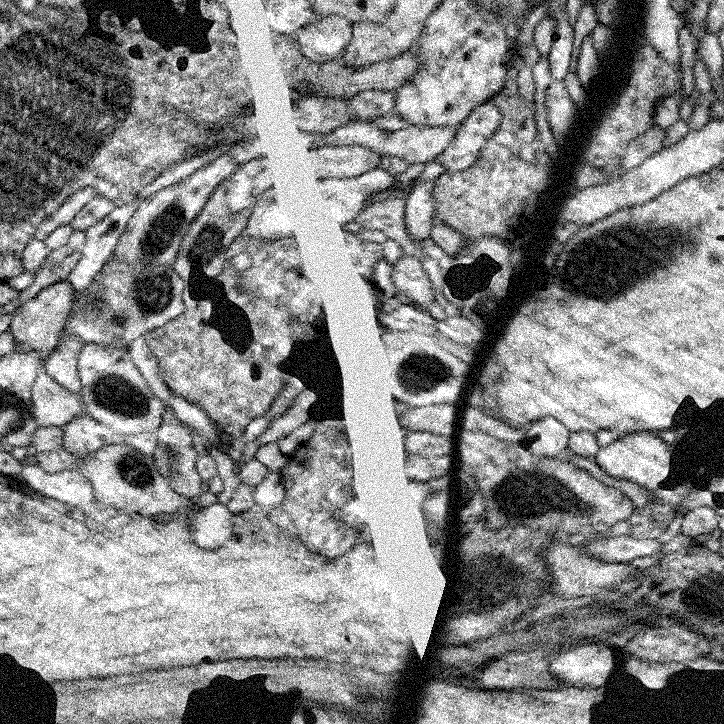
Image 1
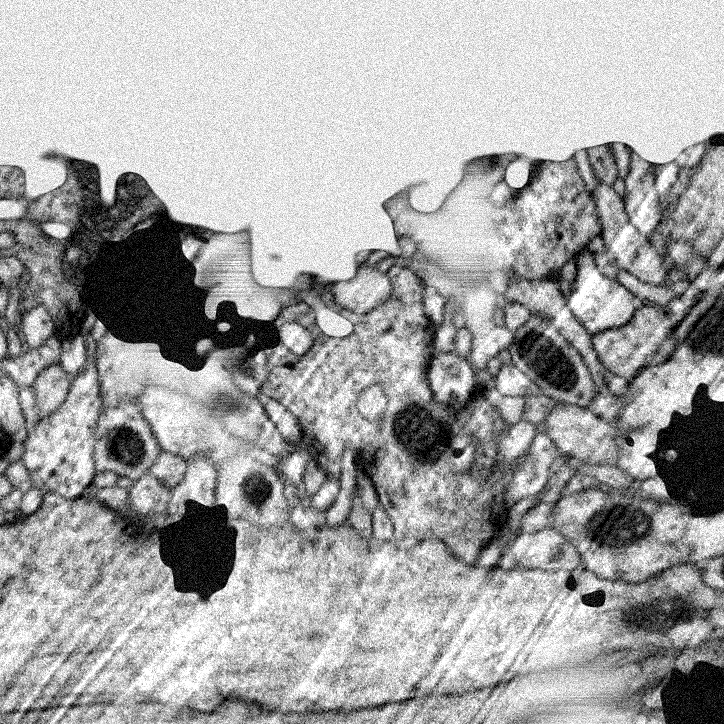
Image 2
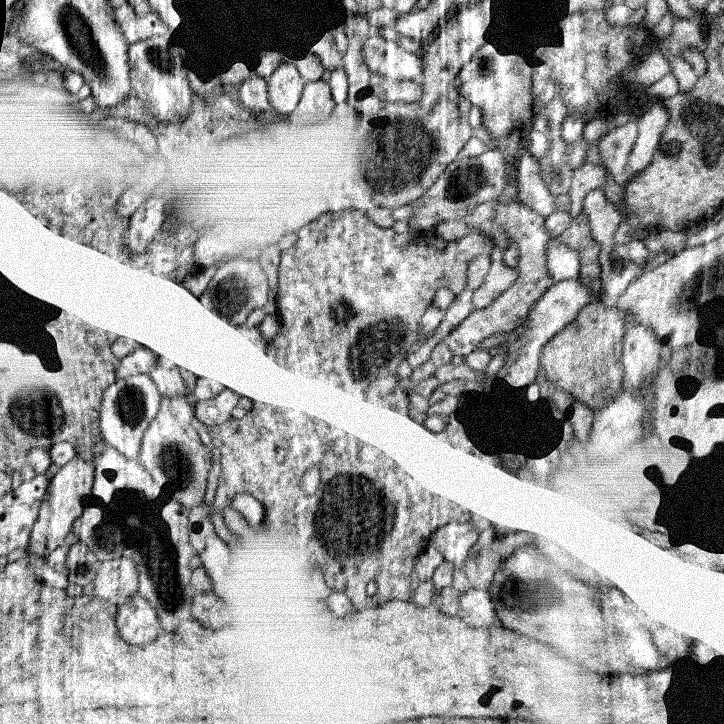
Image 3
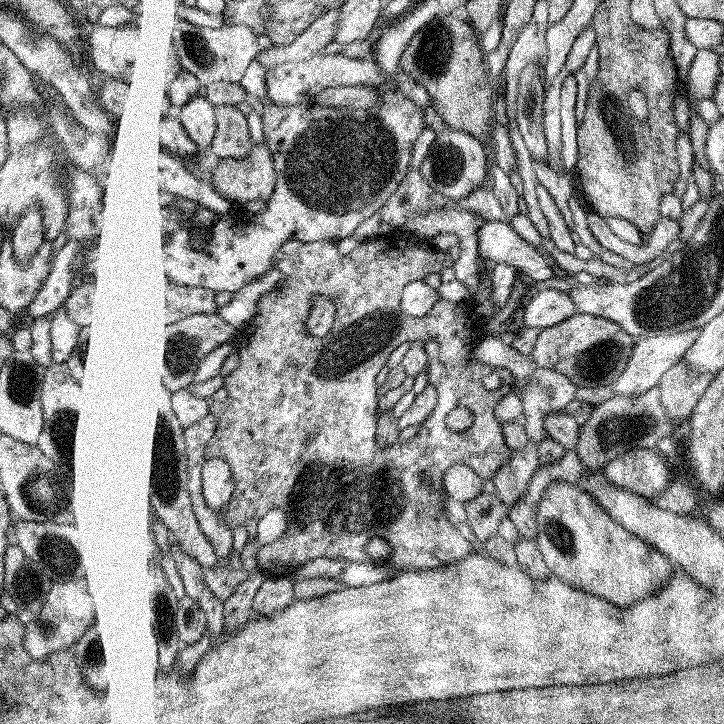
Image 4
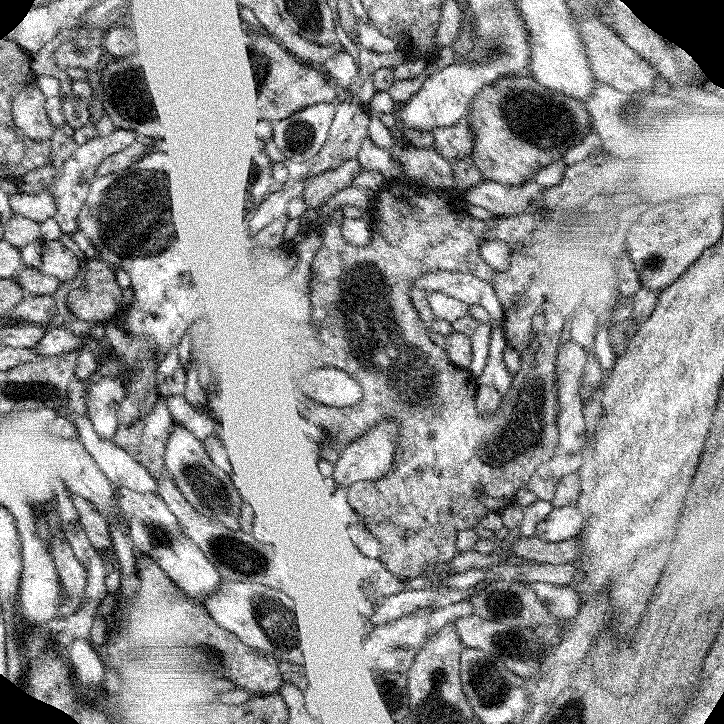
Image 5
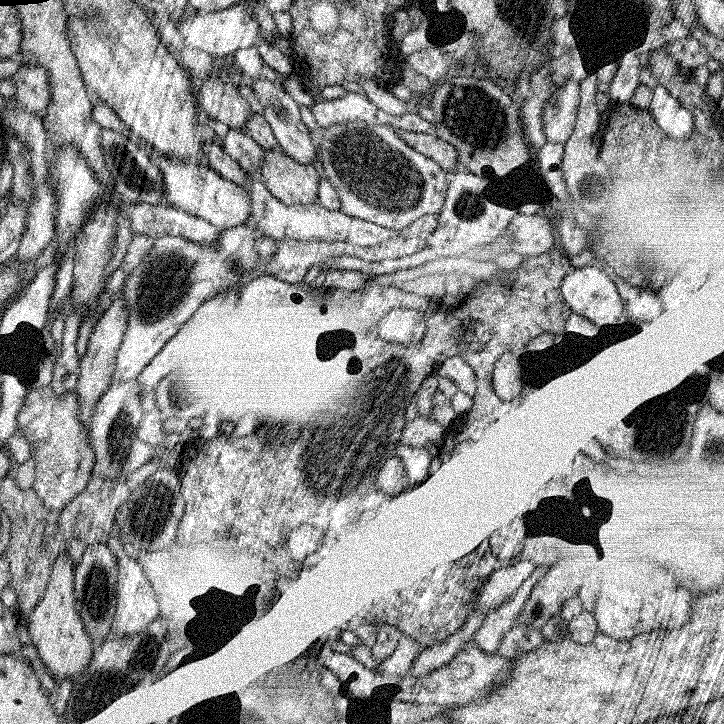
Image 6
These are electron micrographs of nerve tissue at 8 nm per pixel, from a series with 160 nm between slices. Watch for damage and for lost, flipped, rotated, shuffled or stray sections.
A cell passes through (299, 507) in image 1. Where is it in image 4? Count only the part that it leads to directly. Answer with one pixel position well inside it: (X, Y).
(292, 385)

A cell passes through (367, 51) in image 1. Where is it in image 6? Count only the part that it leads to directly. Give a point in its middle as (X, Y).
(288, 181)

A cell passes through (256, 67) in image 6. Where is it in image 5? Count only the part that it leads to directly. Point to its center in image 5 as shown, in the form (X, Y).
(3, 261)

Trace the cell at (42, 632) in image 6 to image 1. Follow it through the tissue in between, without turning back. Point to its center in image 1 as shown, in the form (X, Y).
(38, 326)

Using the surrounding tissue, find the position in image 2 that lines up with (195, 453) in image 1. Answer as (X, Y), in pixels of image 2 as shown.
(306, 450)

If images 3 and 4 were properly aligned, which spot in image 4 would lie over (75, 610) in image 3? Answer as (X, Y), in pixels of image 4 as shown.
(41, 631)

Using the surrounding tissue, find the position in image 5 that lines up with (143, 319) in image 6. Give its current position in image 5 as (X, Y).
(117, 490)

